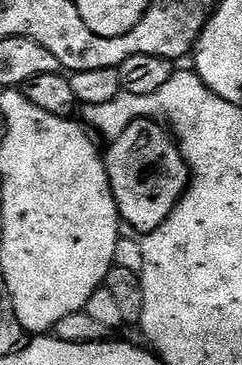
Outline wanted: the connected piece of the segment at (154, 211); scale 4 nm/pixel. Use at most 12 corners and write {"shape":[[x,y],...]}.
{"shape":[[134,120],[105,149],[119,217],[155,232],[190,165],[169,131]]}

